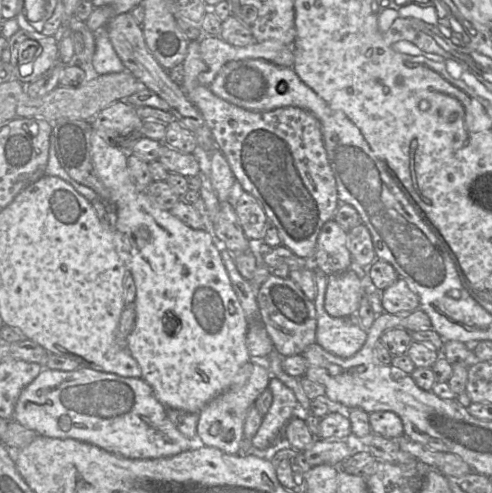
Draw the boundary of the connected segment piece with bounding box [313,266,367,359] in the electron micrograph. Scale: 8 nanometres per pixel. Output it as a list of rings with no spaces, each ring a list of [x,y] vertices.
[[[315,266],[313,273],[317,288],[314,300],[317,316],[316,343],[338,357],[350,358],[363,347],[367,331],[362,327],[357,314],[332,317],[326,312],[324,302],[328,276]]]

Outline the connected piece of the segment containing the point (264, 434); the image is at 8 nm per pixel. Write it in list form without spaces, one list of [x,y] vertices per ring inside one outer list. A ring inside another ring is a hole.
[[[271,376],[269,388],[273,394],[272,405],[252,438],[253,446],[261,452],[272,452],[276,447],[285,445],[284,428],[293,417],[302,414],[293,390],[278,378]]]

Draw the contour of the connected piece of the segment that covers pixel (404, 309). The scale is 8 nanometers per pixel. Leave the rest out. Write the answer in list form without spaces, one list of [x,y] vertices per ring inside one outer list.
[[[400,277],[381,292],[382,305],[385,313],[409,314],[419,308],[418,295]]]

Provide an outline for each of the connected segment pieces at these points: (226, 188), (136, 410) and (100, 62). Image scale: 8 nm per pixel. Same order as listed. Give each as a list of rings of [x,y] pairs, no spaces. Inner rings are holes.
[[[219,148],[210,152],[209,158],[211,162],[209,180],[217,194],[218,200],[220,202],[228,201],[235,207],[238,198],[244,190],[235,179],[225,156]]]
[[[80,367],[74,371],[44,368],[36,379],[22,390],[14,408],[13,419],[38,435],[77,440],[128,459],[171,457],[203,446],[197,439],[183,436],[168,419],[166,409],[142,378],[123,377],[88,367]]]
[[[102,29],[94,34],[96,49],[89,65],[90,74],[104,75],[126,71],[124,64],[113,48],[107,30]]]

